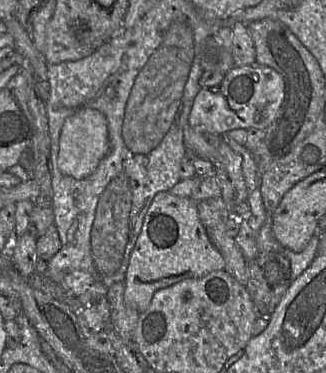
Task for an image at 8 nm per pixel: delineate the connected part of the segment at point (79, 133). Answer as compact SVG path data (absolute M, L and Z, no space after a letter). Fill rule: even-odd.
M83 109L69 116L62 127L57 165L60 171L77 180L90 176L101 160L109 153L108 126L106 117L95 109Z

